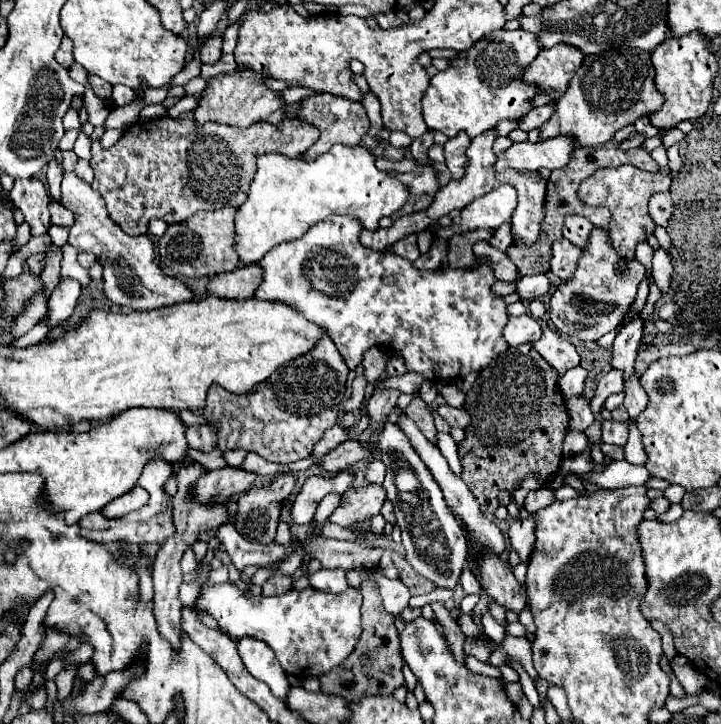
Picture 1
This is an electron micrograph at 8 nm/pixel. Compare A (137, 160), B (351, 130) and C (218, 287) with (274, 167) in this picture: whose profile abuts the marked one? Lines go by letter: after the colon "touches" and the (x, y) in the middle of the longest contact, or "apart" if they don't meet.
A: touches (256, 168)
B: touches (329, 150)
C: touches (248, 264)

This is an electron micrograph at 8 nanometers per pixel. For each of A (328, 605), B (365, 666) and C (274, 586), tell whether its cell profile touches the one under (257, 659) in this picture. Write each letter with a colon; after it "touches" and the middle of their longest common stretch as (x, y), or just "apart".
A: touches (269, 648)
B: apart
C: apart

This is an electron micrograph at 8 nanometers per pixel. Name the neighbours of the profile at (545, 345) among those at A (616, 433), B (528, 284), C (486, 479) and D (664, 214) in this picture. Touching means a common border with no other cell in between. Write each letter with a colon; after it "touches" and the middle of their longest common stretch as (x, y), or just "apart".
A: apart
B: apart
C: touches (545, 359)
D: apart

